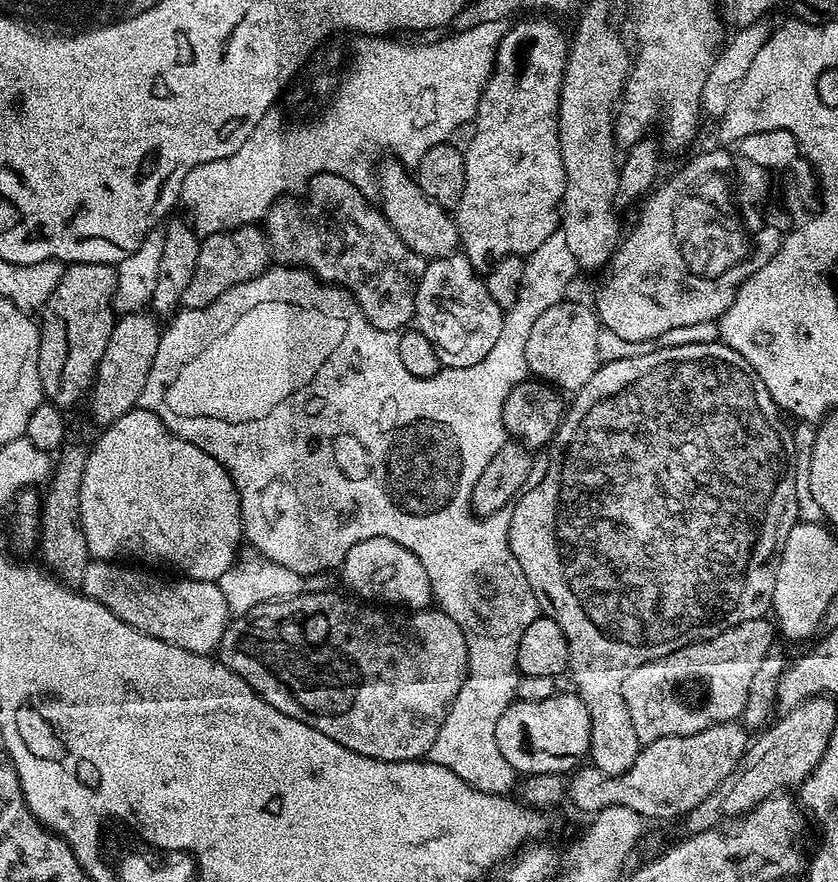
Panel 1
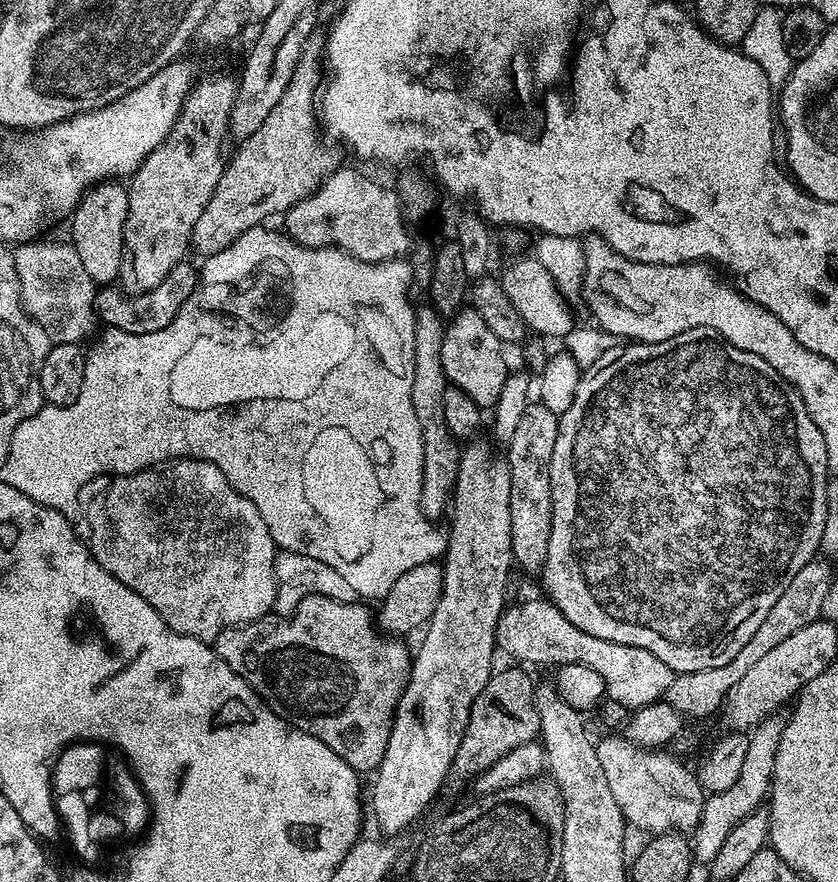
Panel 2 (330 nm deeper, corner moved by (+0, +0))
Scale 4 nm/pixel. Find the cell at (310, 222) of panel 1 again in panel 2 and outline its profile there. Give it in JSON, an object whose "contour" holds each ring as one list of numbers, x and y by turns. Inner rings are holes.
{"contour":[[188,263,176,264,174,270,170,270,170,274,166,274,166,278,162,278,162,282,158,282,158,286,154,286,154,290,141,296,126,298,123,291,117,290,115,287,101,287,95,293,95,315,103,323,105,320,108,328,117,328,126,334,154,334,154,330,166,330,166,326,170,326,170,322,174,322,178,310,182,310,182,306,186,306,186,298,190,298,190,294,194,294,198,283,197,265]]}

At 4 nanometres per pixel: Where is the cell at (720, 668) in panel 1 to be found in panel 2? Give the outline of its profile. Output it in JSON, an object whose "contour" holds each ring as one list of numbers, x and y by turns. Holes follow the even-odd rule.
{"contour":[[547,598,524,600,513,608,512,605,505,607,496,627,496,643,501,653,504,651,524,664,590,666,590,670,601,676,607,699,622,702,622,706,629,710,664,700,674,675,672,668,666,666,662,658,654,658,650,650,594,638,594,634,578,630,578,626,574,626,570,618,566,618,566,614,562,614,562,610]]}

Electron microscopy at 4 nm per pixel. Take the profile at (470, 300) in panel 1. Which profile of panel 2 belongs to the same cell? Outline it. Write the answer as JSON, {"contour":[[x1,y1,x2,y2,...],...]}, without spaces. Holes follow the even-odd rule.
{"contour":[[461,310,447,321,444,329,444,341,442,342,442,366,448,376,448,383,453,388,462,390,476,403,481,410,491,409,498,402,502,386,505,385,510,373,510,367,504,361,505,345,494,334,490,334,490,326,482,322,482,318,471,310]]}

